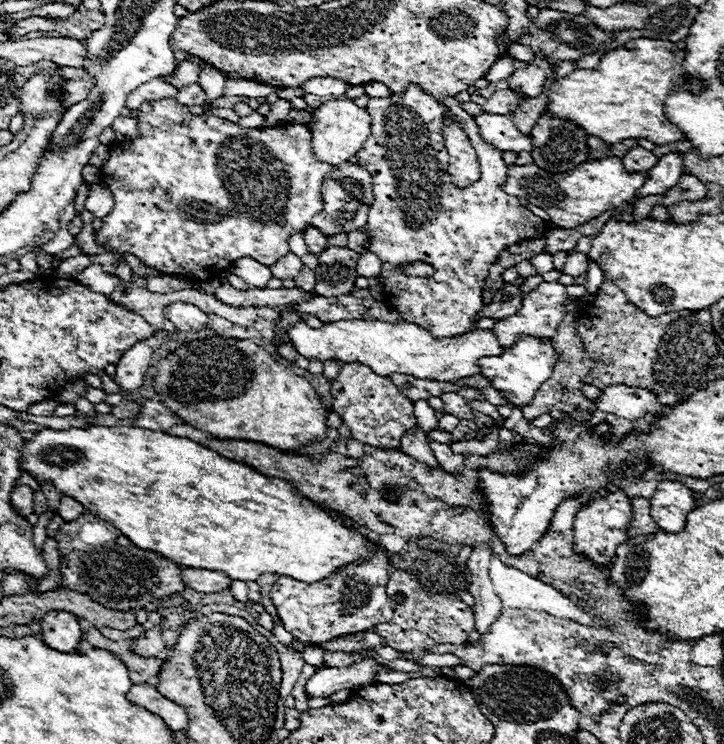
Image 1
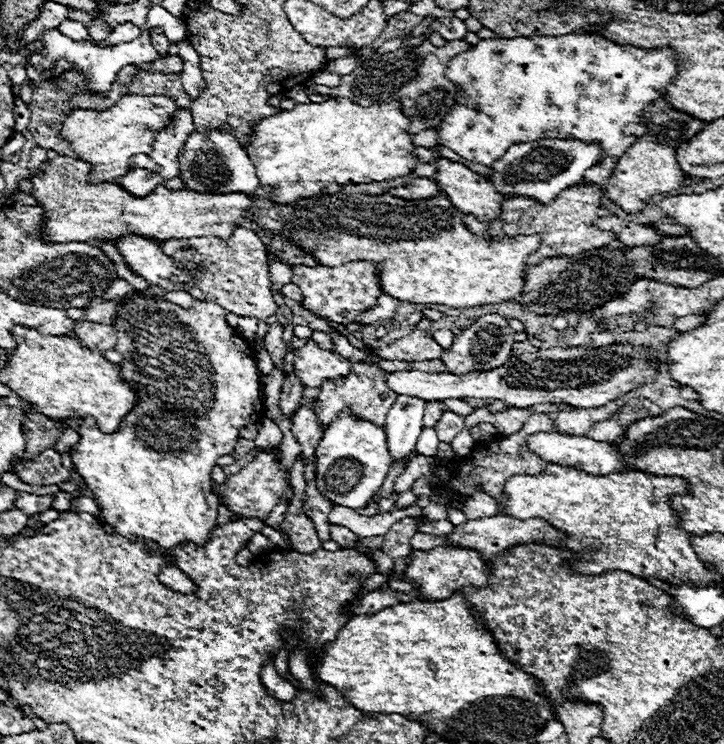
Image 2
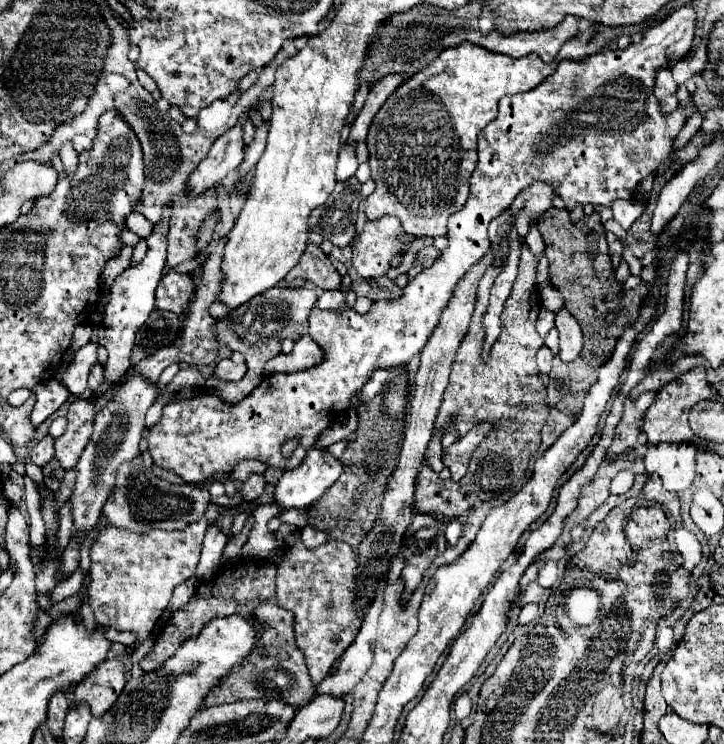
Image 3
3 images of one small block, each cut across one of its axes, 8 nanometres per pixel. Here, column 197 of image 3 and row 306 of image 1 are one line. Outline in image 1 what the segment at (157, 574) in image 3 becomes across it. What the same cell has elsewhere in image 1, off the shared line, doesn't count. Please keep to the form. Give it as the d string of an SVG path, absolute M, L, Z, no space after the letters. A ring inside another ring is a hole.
M542 282L536 290L532 290L530 294L524 296L522 308L518 310L518 314L512 314L510 318L500 320L492 330L498 336L502 346L512 346L514 342L518 342L518 336L536 336L536 338L552 338L566 314L566 304L570 304L572 298L566 294L566 286L558 284L558 282Z

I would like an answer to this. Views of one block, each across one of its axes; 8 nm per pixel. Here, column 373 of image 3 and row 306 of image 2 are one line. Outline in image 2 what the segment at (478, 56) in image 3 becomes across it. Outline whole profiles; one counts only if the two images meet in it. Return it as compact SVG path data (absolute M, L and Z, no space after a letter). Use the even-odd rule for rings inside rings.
M144 296L126 300L118 308L118 318L114 320L120 332L116 350L126 358L120 364L122 378L136 390L138 404L122 418L120 428L112 434L100 432L98 424L90 424L90 418L84 418L78 428L80 442L72 446L74 470L82 476L86 488L92 490L102 520L108 522L116 534L156 546L162 554L174 550L182 542L192 542L196 546L208 542L210 532L218 526L216 516L220 506L220 498L212 494L212 466L220 456L234 452L240 428L264 416L260 372L254 352L248 342L226 324L224 316L226 310L206 300L194 300L190 310Z

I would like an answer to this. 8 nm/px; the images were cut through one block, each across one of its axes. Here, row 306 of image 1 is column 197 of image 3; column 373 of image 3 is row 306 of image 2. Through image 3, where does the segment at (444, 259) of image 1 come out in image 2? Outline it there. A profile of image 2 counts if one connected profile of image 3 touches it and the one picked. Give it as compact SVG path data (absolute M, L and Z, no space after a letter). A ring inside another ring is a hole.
M346 262L334 268L328 266L294 266L292 268L292 284L296 284L304 300L302 304L310 308L312 312L330 318L332 322L348 326L350 322L356 320L356 316L368 312L378 296L382 296L382 286L380 286L380 264L376 262Z

